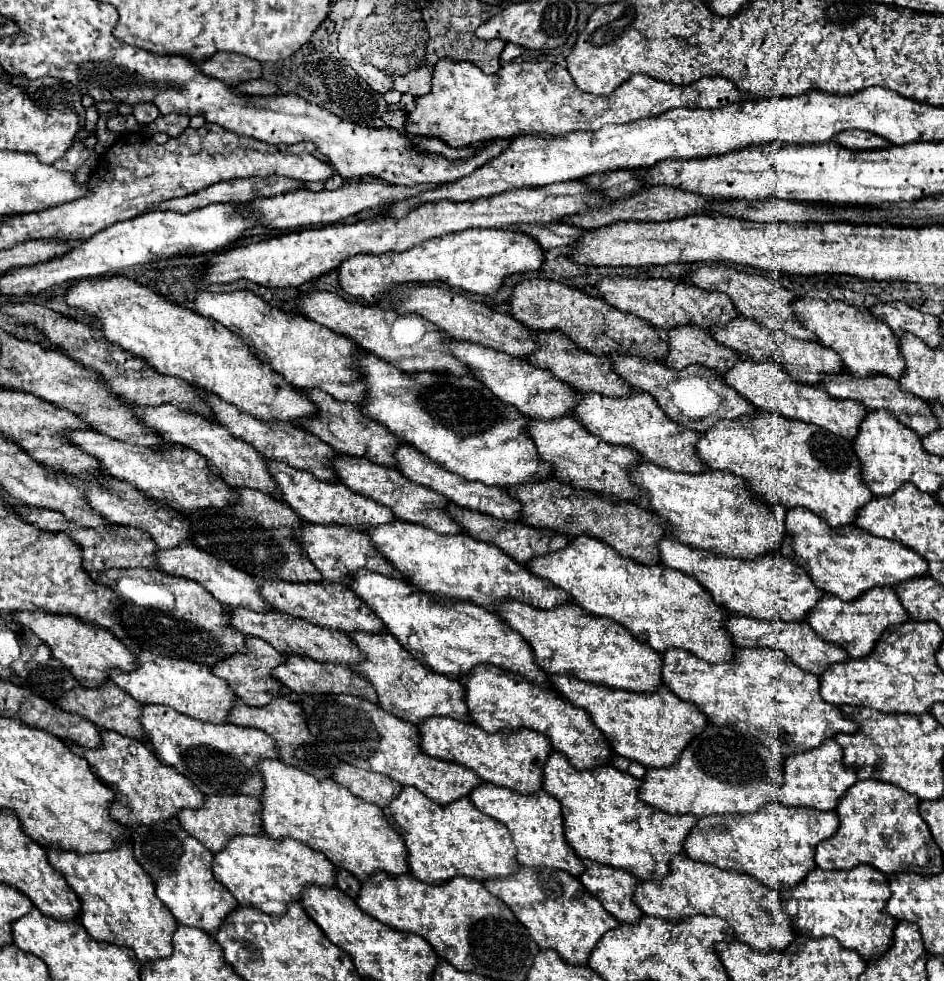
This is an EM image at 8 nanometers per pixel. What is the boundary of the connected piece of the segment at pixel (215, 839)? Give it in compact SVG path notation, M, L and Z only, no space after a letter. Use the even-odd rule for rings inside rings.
M208 795L204 797L204 807L200 809L180 809L176 819L184 827L186 833L194 835L198 841L206 845L212 853L220 851L226 841L234 835L258 835L262 833L260 821L260 801L258 797L248 795Z

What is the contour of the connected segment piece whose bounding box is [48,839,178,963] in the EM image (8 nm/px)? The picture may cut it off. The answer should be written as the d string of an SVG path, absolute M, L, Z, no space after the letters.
M122 839L122 843L114 845L110 851L100 851L100 853L74 853L74 851L62 851L62 849L48 849L48 861L50 865L66 877L68 885L80 899L80 923L86 927L86 931L92 935L92 939L114 943L114 945L124 945L136 951L136 957L146 963L154 961L160 957L168 957L172 953L172 933L178 925L170 909L154 895L154 881L150 875L140 867L140 863L134 859L132 845Z

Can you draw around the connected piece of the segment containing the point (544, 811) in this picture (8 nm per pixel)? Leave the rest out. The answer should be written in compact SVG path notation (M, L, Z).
M480 783L470 793L470 801L486 815L494 817L496 821L502 821L514 839L514 845L518 849L516 861L522 867L554 867L568 871L572 877L578 877L582 867L582 861L576 857L576 853L568 847L564 839L564 827L562 827L562 813L560 803L556 797L548 795L546 791L522 795L516 791L510 791L506 787L496 787L490 783Z

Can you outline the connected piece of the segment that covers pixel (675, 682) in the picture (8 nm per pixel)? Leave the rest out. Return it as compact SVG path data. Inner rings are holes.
M672 647L662 653L662 661L664 661L662 683L672 693L676 693L682 701L694 703L706 715L710 722L709 725L730 727L733 731L738 731L740 735L752 737L758 743L766 745L770 751L776 751L784 757L818 747L824 739L832 739L836 733L854 733L856 731L856 725L850 719L844 719L836 705L830 705L820 697L818 677L802 671L782 651L774 651L768 647L766 649L742 647L732 653L732 661L708 663L688 651L680 651L680 649Z

